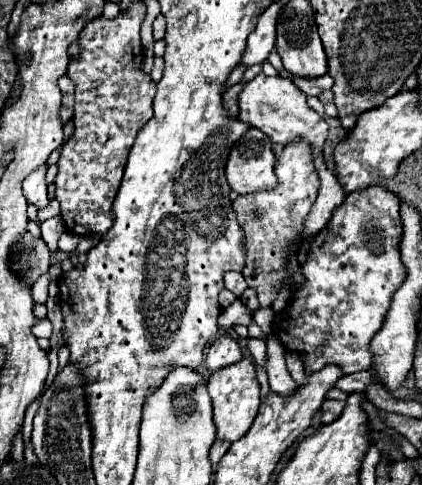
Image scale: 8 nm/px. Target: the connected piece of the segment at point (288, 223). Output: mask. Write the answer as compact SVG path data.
M301 141L287 145L285 151L277 157L275 173L277 173L277 185L273 189L239 195L233 201L233 211L245 233L245 245L247 245L245 267L241 273L247 285L257 291L261 307L269 307L285 285L289 251L293 243L303 235L303 221L309 215L309 209L315 203L319 189L319 175L313 167L313 155L309 143Z

